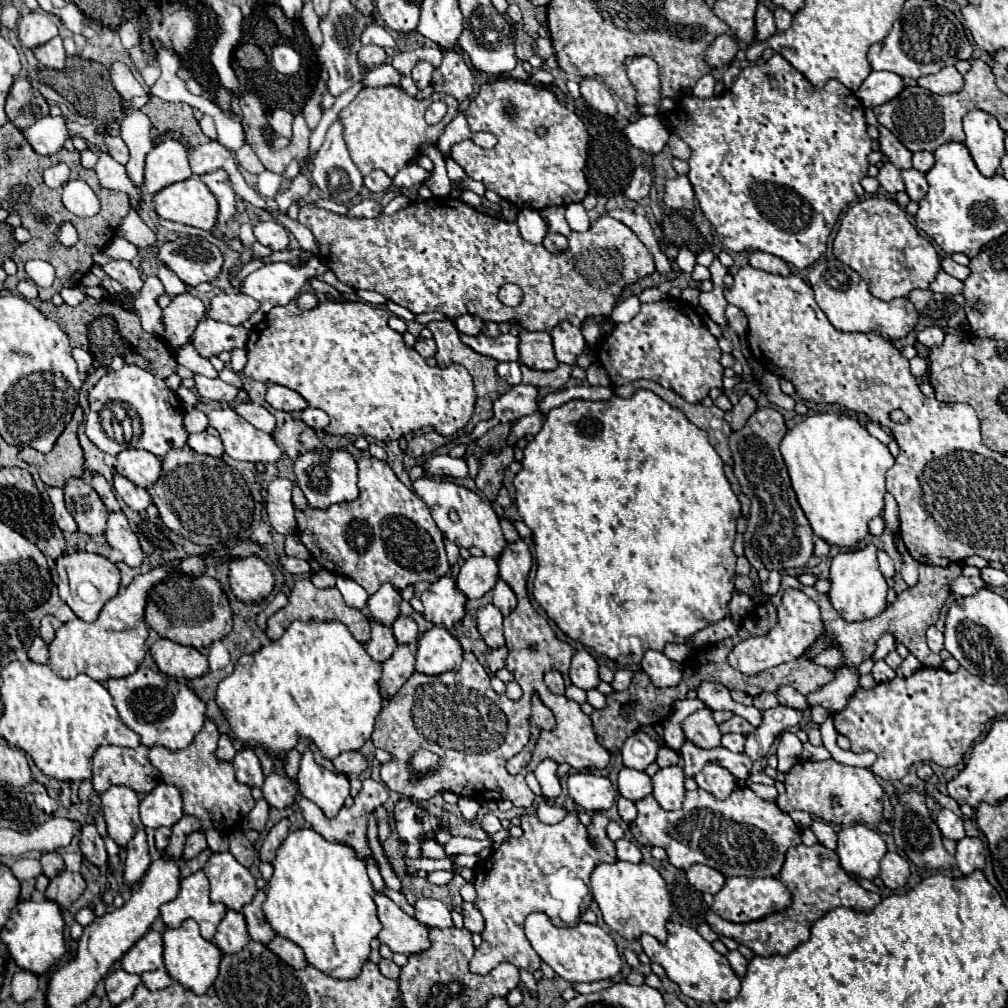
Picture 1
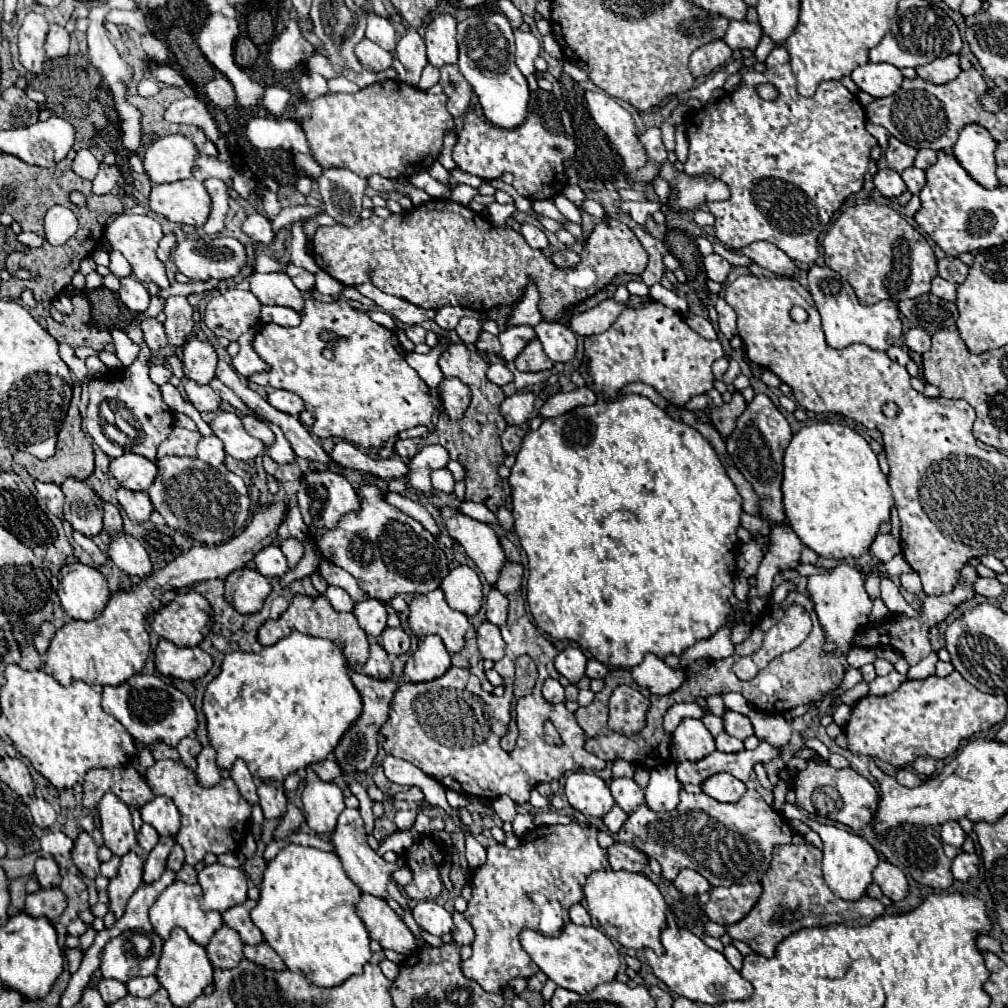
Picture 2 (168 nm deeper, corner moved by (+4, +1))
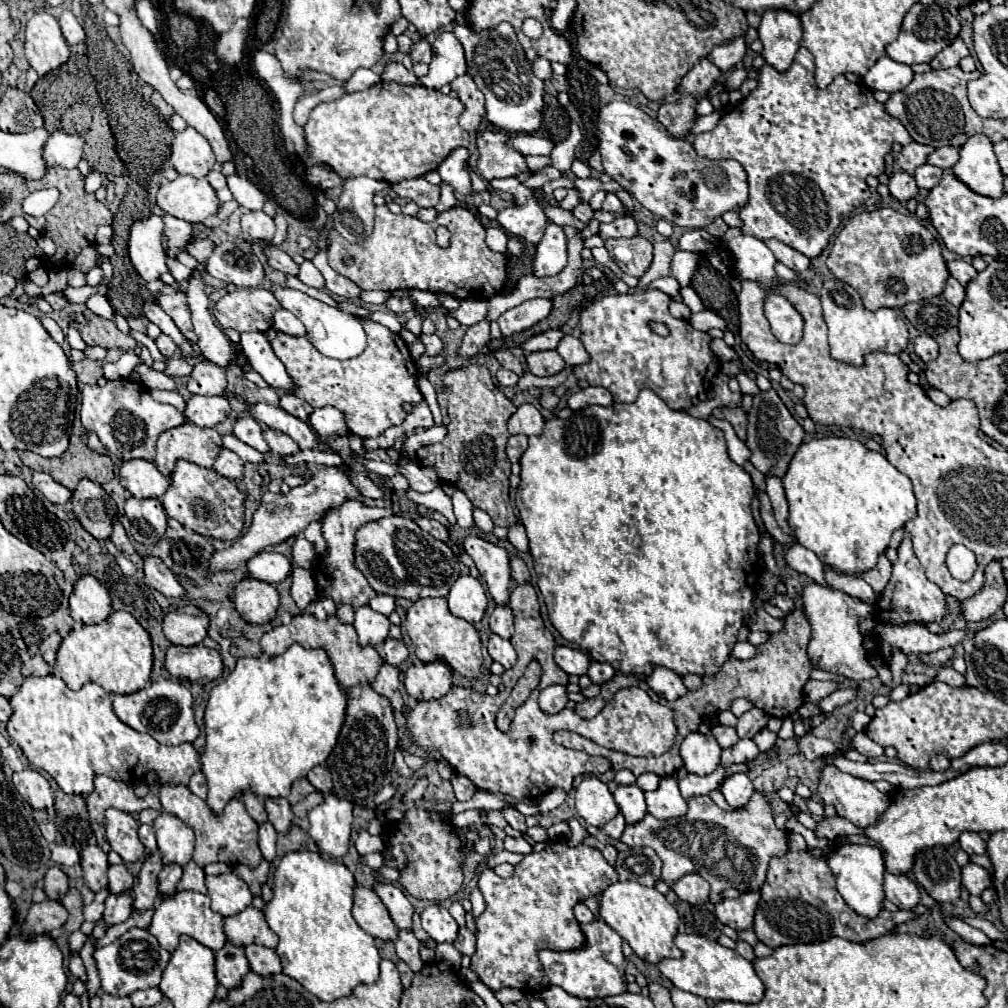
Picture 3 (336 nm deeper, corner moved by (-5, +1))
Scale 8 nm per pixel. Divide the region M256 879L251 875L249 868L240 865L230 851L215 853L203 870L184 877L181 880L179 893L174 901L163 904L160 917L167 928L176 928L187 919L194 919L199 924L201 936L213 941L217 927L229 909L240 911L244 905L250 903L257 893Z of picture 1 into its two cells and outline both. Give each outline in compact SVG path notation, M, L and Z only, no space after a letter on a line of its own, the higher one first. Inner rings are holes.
M230 851L211 855L203 872L210 883L211 901L223 903L227 910L240 911L258 891L249 868L240 865Z
M200 870L182 878L176 899L161 906L160 917L167 928L176 928L183 921L194 919L199 924L201 936L213 941L227 911L223 903L211 901L208 877Z

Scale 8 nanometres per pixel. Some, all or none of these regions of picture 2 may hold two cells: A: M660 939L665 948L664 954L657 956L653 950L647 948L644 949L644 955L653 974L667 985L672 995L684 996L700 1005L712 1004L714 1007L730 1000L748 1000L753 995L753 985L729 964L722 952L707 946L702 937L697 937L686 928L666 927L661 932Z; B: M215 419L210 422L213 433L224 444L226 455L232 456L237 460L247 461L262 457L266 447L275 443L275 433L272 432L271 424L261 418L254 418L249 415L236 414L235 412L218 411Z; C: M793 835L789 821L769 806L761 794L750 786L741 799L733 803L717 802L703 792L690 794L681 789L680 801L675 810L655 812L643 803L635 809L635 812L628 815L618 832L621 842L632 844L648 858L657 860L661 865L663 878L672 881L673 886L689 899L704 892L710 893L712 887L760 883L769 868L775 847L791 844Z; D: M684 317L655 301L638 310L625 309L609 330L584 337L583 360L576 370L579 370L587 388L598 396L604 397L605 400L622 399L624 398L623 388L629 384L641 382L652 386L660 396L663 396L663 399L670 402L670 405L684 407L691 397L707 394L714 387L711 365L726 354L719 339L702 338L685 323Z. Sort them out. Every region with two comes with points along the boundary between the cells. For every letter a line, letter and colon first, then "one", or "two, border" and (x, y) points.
A: one
B: two, border (242, 417), (241, 422), (244, 429), (256, 437), (265, 447)
C: two, border (672, 881), (683, 868), (690, 868), (694, 869), (711, 887)
D: one

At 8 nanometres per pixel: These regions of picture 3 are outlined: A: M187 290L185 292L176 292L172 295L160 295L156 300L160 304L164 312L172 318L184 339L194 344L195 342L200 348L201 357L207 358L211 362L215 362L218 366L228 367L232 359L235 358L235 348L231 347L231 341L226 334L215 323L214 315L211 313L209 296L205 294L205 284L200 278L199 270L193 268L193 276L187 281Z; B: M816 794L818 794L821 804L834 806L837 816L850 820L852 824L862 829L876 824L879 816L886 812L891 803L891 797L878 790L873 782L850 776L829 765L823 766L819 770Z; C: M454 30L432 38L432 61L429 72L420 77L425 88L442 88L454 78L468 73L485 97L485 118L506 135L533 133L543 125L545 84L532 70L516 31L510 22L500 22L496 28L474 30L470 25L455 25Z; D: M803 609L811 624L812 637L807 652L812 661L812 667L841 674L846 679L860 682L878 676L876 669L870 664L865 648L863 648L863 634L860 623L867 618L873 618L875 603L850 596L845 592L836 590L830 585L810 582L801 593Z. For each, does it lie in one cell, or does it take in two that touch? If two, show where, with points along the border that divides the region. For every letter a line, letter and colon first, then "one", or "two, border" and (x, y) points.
A: two, border (185, 292), (190, 318), (197, 343)
B: one
C: two, border (452, 31), (463, 48), (467, 72)
D: one

